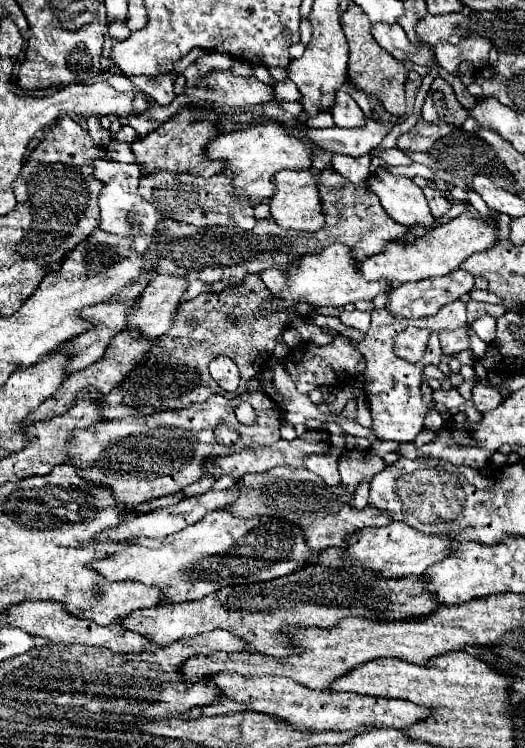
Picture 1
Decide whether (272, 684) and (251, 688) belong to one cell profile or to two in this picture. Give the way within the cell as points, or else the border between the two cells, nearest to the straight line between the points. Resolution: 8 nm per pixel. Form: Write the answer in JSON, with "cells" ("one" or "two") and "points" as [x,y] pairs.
{"cells":"one","points":[[261,685]]}

